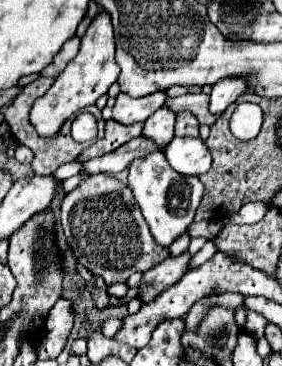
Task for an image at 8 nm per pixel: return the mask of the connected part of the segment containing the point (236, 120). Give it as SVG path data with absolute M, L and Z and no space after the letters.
M255 103L239 104L234 110L229 127L232 134L242 141L253 139L260 132L263 123L263 111Z

